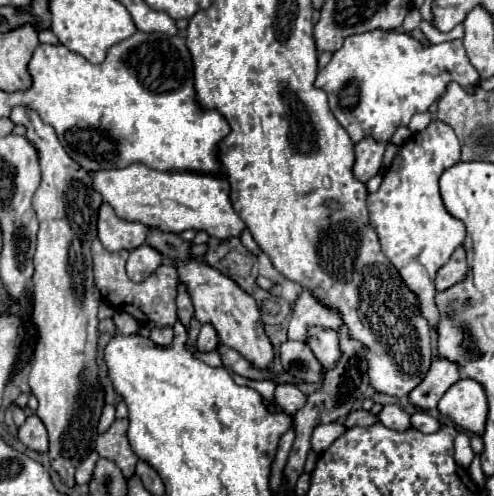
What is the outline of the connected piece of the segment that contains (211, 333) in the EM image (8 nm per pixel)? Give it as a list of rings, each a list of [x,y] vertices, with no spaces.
[[[202,324],[200,334],[198,334],[198,350],[200,352],[210,352],[216,350],[218,346],[218,334],[212,324]]]

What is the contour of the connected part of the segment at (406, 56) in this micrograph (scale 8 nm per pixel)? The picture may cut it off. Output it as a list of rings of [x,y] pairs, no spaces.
[[[364,32],[346,38],[342,48],[318,72],[314,86],[328,94],[334,118],[358,144],[362,138],[390,142],[400,126],[408,126],[416,112],[426,112],[444,94],[448,82],[458,82],[466,90],[478,86],[478,74],[470,64],[462,40],[422,46],[404,32]]]

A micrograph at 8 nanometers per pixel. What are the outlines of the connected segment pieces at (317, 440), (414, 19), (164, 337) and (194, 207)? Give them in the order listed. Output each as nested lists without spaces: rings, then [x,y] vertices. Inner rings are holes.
[[[330,422],[330,424],[320,424],[317,426],[311,437],[312,450],[320,454],[326,450],[342,434],[346,432],[346,426],[340,422]]]
[[[412,8],[403,21],[403,30],[405,32],[412,31],[419,27],[421,21],[422,19],[418,8]]]
[[[156,326],[150,334],[152,342],[156,342],[158,346],[168,346],[174,340],[174,330],[172,328],[164,328],[164,326]]]
[[[132,164],[120,170],[94,172],[96,192],[110,204],[116,214],[130,222],[142,222],[144,226],[156,226],[164,232],[204,230],[214,238],[226,240],[240,236],[246,224],[232,208],[230,184],[226,178],[196,172],[160,172],[144,164]]]

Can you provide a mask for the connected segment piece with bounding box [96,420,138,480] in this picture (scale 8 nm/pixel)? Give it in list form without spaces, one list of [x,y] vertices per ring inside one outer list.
[[[116,420],[104,434],[98,436],[96,452],[100,454],[100,458],[112,460],[122,470],[124,478],[130,480],[134,476],[134,466],[138,458],[128,444],[126,430],[128,430],[128,420]]]

